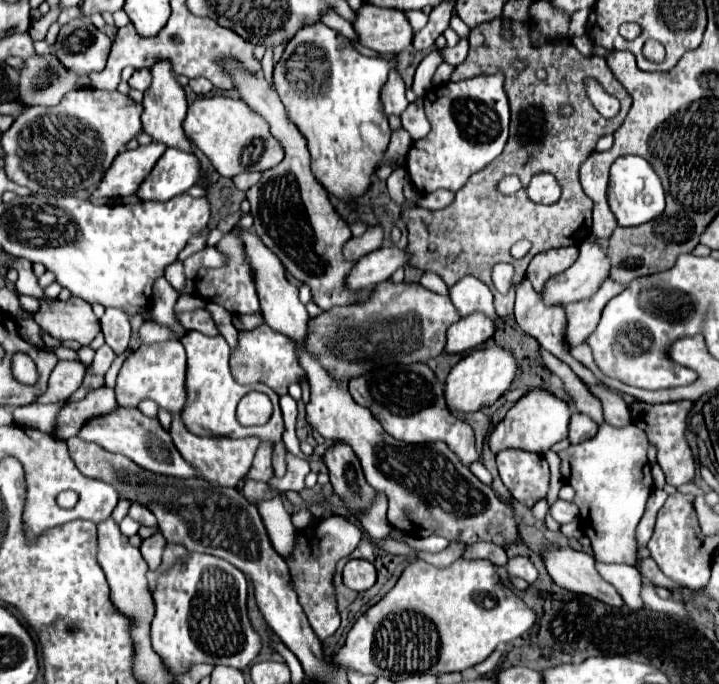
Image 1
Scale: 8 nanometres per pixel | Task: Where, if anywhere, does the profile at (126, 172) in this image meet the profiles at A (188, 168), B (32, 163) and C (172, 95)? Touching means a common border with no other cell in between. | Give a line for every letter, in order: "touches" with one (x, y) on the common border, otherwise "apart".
A: touches (150, 170)
B: touches (105, 173)
C: touches (161, 142)

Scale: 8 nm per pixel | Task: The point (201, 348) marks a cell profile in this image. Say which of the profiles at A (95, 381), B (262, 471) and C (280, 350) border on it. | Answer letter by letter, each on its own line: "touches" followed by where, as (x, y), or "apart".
A: apart
B: touches (267, 439)
C: touches (251, 383)

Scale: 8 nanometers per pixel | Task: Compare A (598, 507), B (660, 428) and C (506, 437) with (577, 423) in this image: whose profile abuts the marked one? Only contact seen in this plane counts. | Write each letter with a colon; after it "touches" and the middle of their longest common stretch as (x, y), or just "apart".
A: touches (588, 438)
B: apart
C: touches (569, 423)

